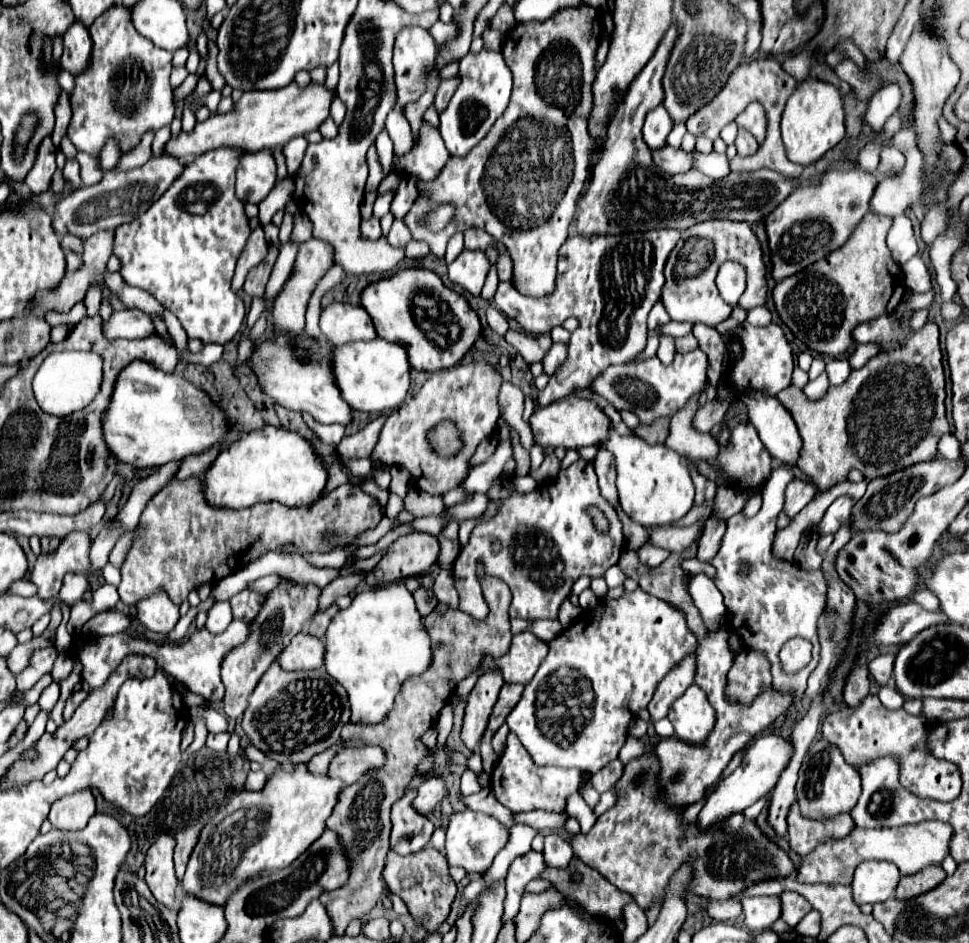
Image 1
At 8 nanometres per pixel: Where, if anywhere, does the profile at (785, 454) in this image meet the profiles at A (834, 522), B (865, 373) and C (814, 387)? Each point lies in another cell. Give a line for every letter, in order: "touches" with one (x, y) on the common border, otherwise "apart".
A: apart
B: touches (795, 425)
C: apart

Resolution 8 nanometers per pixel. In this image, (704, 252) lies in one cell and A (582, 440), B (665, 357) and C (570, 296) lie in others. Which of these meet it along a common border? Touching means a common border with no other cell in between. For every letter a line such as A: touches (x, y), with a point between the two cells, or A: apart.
A: apart
B: apart
C: touches (665, 264)

